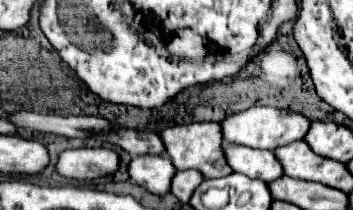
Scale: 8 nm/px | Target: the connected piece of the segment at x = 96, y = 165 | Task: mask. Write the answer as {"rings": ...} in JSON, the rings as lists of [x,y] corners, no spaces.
{"rings":[[[110,148],[64,150],[58,158],[56,168],[66,178],[94,180],[106,174],[114,174],[120,168],[120,156]]]}

